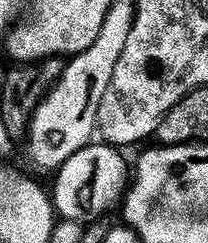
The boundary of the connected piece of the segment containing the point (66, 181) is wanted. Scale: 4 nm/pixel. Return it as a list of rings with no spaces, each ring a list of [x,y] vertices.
[[[90,142],[59,165],[51,187],[51,199],[54,213],[60,219],[88,222],[95,214],[105,214],[113,203],[114,207],[122,199],[127,188],[127,172],[125,176],[125,160],[117,152],[120,151],[114,145]]]

